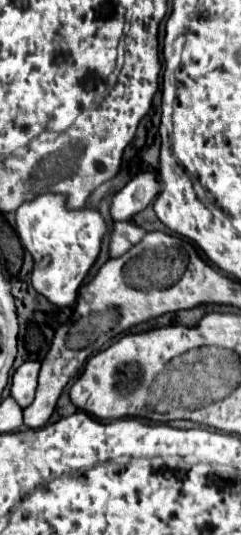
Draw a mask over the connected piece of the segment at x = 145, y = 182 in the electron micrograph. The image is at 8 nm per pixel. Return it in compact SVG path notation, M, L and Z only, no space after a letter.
M143 171L135 175L111 203L113 221L129 221L135 213L143 211L161 191L161 183L155 173Z

